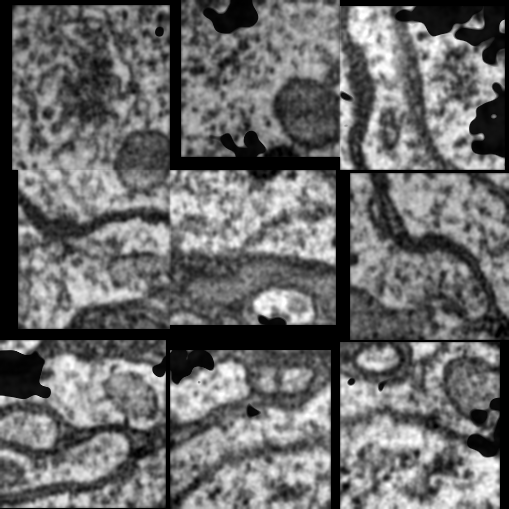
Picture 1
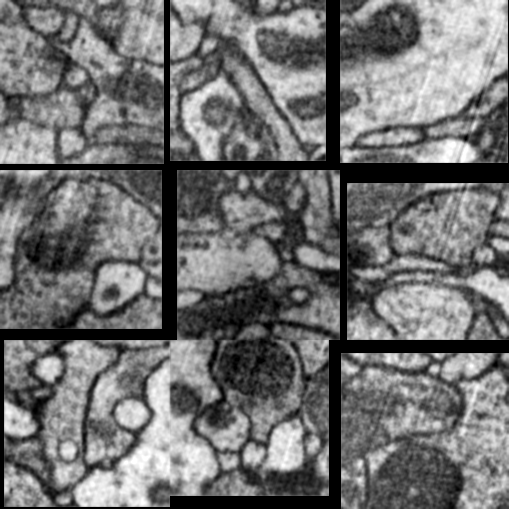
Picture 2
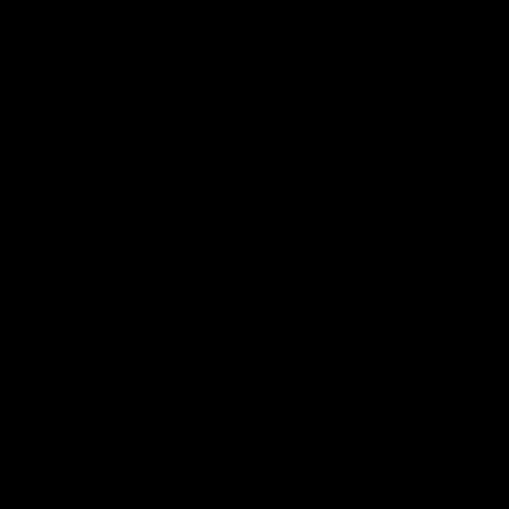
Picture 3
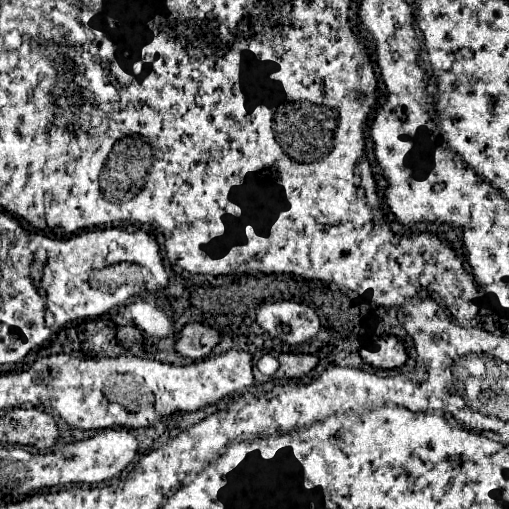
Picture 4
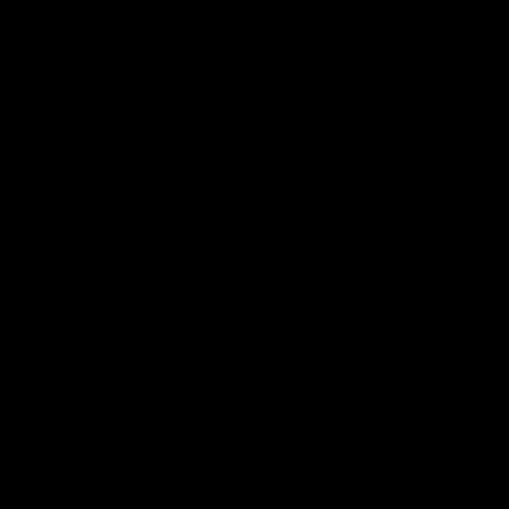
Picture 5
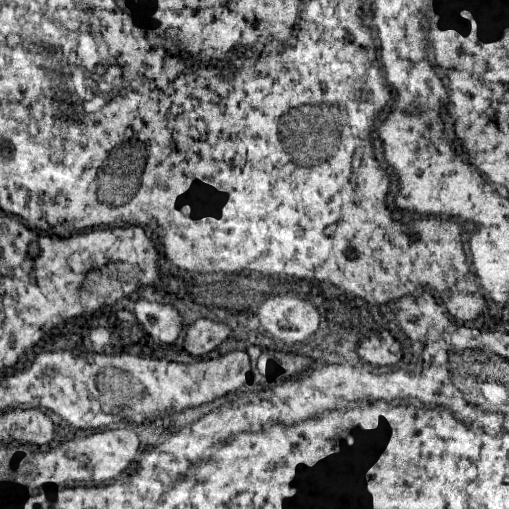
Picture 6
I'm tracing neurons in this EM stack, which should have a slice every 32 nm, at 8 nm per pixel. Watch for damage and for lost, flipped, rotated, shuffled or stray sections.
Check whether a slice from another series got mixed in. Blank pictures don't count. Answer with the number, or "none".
2

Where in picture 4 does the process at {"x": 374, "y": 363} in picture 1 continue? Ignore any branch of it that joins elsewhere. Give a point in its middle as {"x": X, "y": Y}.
{"x": 388, "y": 353}

